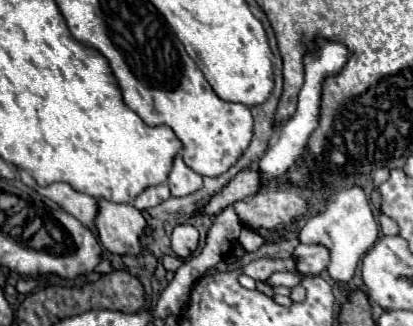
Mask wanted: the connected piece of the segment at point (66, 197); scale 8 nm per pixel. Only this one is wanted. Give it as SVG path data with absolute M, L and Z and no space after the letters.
M19 169L19 179L27 187L33 187L39 195L43 195L43 197L55 201L57 205L61 205L67 213L71 213L75 219L79 219L85 227L93 227L93 217L97 213L95 197L75 191L69 183L51 183L47 187L39 187L33 181L33 177L27 171L23 171L23 169Z

